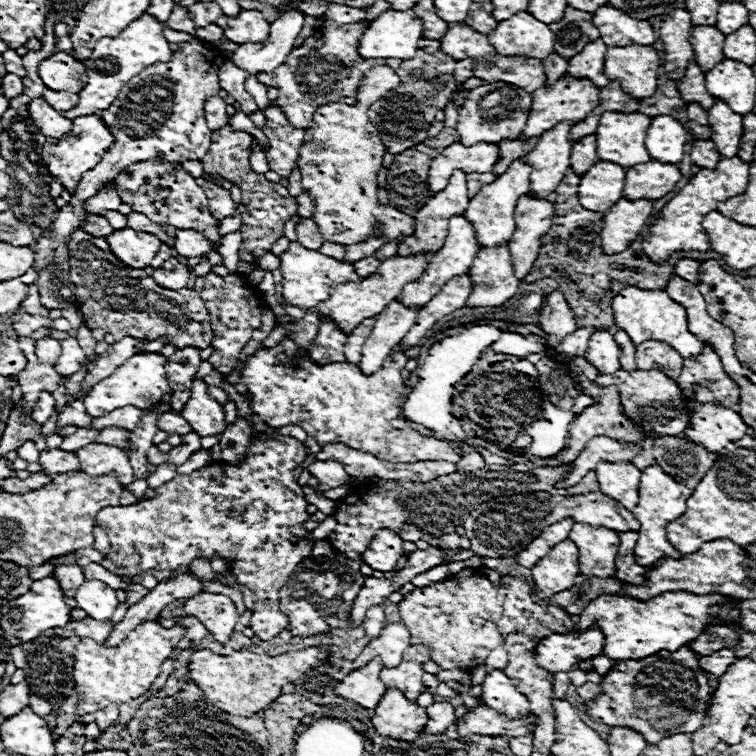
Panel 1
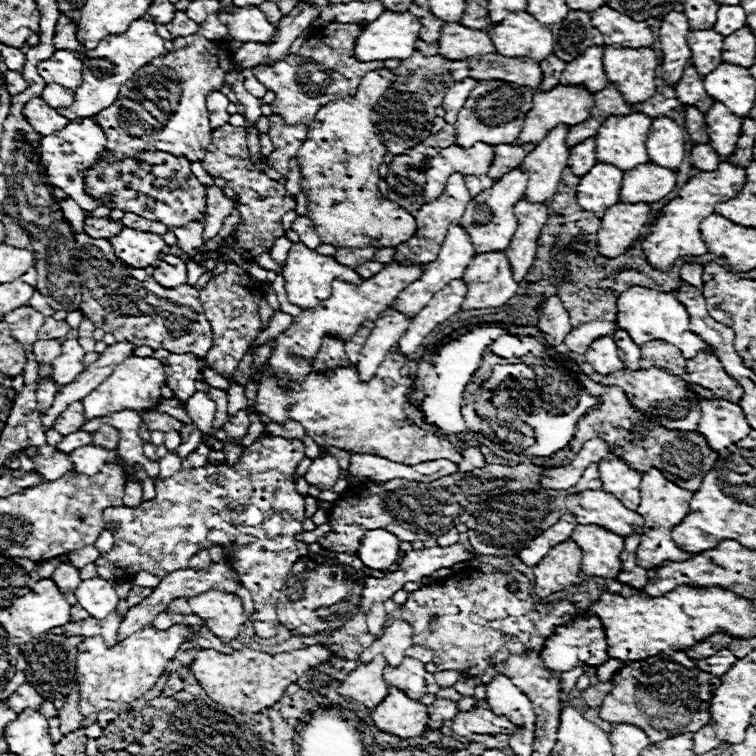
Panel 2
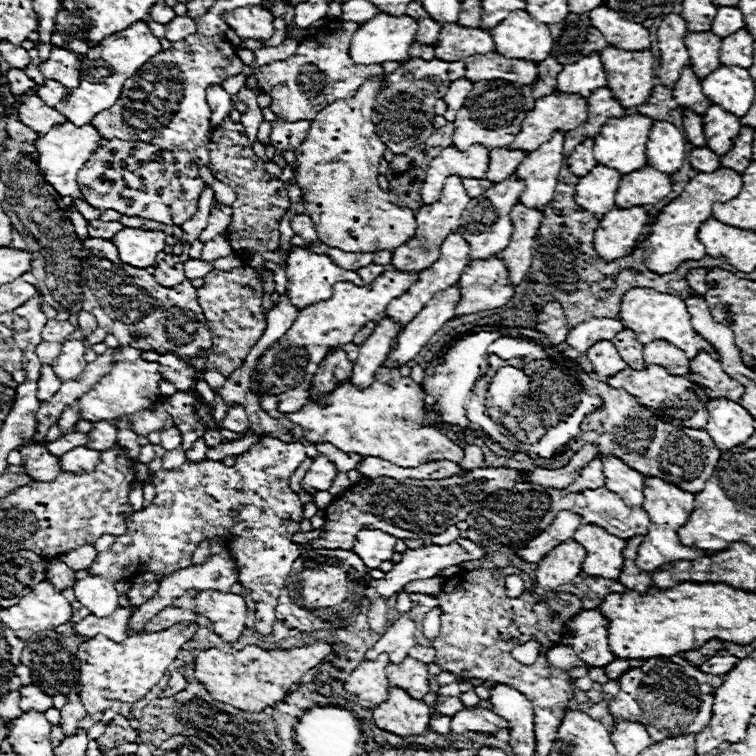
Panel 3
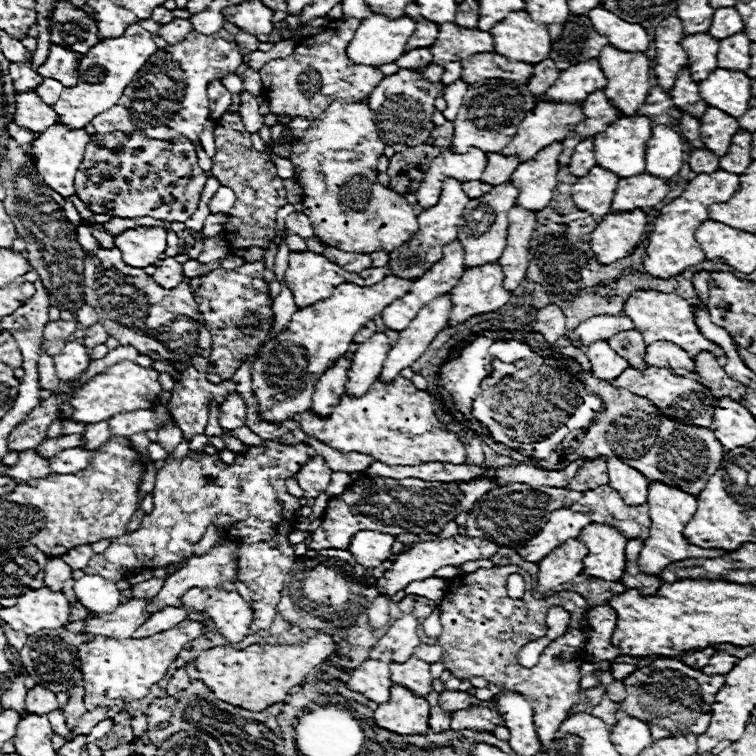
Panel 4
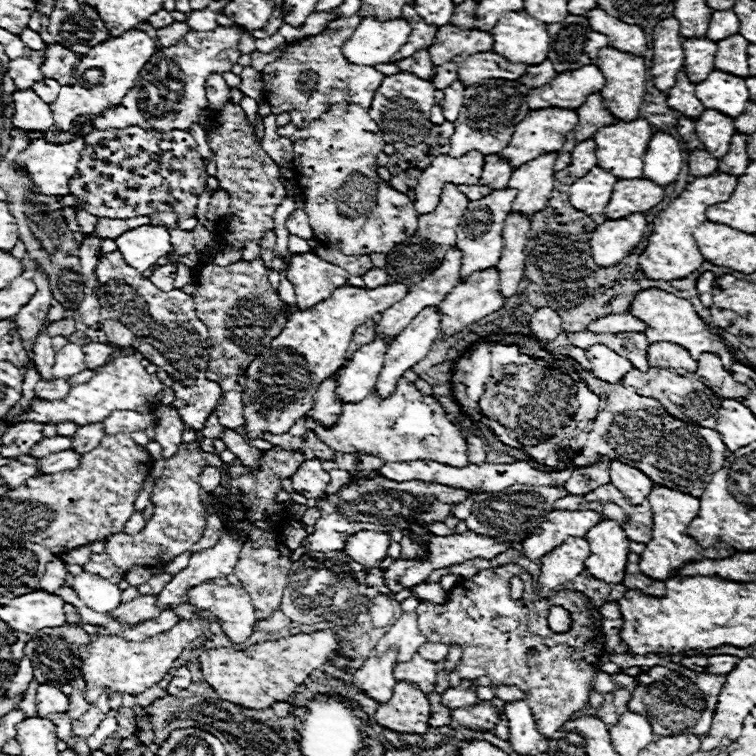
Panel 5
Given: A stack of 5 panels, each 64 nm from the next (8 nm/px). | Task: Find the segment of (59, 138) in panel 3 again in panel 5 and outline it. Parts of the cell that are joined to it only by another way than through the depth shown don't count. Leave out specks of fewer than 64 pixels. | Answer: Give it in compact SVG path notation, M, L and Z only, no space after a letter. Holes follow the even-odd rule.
M78 136L76 140L68 144L46 144L44 138L40 138L40 140L32 140L28 148L22 154L18 154L14 164L28 172L32 180L30 190L38 194L46 194L46 196L64 196L68 194L68 172L76 172L76 164L80 160L82 148L84 148L82 136Z

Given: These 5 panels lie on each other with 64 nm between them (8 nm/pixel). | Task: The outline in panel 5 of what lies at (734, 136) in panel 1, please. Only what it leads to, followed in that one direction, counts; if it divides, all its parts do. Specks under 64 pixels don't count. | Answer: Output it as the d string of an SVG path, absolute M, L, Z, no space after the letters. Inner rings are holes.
M704 110L702 118L696 120L698 140L704 144L704 150L714 154L714 158L722 158L728 152L734 132L734 120L718 114L716 110Z

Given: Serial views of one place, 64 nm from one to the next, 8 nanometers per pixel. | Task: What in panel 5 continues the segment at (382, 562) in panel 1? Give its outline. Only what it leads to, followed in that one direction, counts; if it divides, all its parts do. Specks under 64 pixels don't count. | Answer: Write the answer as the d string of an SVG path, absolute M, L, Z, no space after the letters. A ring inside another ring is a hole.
M360 530L358 534L352 534L346 540L346 546L342 552L354 558L364 568L374 568L380 560L386 558L388 546L390 546L390 538L386 532Z

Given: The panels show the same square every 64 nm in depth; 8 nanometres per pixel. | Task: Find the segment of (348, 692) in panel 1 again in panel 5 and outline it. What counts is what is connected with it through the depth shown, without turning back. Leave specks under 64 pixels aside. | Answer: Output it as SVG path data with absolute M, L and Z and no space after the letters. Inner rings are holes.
M390 648L382 656L368 658L354 674L354 684L380 704L392 698L392 688L396 684L394 678L396 656L398 648Z

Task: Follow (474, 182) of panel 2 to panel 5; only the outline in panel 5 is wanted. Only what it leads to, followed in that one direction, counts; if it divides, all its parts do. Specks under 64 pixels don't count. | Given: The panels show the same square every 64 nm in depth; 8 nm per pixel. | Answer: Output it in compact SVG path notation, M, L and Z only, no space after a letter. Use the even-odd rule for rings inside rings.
M460 186L458 188L470 202L474 202L474 200L480 200L480 198L484 198L484 196L488 196L492 190L490 188L484 188L484 186Z

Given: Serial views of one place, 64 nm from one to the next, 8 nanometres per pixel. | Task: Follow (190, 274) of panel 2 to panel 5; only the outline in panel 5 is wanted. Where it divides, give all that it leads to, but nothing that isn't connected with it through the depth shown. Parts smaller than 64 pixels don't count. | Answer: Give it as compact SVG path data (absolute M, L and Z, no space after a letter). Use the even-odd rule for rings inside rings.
M226 102L218 114L210 118L210 130L206 140L214 152L216 162L216 178L222 190L230 194L230 208L228 214L220 218L216 238L220 240L220 250L214 256L214 262L220 266L228 266L242 258L244 242L260 240L264 232L274 228L272 214L276 206L284 200L286 190L280 184L280 174L276 162L262 150L260 142L256 142L256 130L248 124L246 112L236 102ZM236 214L236 216L234 216Z

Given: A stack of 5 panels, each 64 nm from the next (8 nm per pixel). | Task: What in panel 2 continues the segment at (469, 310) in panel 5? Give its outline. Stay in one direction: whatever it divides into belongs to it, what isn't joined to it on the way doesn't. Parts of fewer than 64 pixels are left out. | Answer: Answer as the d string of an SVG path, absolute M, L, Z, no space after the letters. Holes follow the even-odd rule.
M504 252L478 254L462 278L468 286L462 310L500 308L516 296L518 290Z

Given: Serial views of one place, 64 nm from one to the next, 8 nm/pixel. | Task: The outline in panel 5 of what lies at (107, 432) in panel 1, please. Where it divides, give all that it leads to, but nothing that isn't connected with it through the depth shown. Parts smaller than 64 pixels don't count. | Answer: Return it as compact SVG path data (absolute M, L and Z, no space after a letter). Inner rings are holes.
M100 424L82 426L72 436L72 450L78 454L86 454L86 452L94 450L102 442L102 438L104 438L104 428Z

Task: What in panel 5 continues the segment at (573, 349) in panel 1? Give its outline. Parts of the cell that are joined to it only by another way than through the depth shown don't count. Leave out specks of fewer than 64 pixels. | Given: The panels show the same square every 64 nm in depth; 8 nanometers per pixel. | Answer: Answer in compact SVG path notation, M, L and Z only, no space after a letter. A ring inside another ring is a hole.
M630 312L622 314L610 314L604 316L588 326L590 332L608 332L608 334L618 334L618 332L646 332L646 324L642 320L634 318Z

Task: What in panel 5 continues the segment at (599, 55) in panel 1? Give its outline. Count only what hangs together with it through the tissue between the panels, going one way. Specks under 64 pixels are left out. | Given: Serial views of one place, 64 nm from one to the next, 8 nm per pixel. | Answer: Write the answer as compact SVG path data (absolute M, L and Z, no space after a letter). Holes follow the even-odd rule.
M590 64L578 70L562 72L542 88L532 88L526 94L530 110L540 108L568 108L576 110L586 102L586 96L596 94L604 86L602 72Z

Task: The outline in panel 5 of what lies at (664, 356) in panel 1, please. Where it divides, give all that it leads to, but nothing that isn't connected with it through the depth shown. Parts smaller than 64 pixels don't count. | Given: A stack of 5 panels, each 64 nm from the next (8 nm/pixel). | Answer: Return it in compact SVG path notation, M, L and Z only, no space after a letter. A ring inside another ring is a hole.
M672 342L650 344L648 364L650 366L670 366L670 370L674 370L676 374L686 374L686 376L698 370L698 362L690 356L690 352Z

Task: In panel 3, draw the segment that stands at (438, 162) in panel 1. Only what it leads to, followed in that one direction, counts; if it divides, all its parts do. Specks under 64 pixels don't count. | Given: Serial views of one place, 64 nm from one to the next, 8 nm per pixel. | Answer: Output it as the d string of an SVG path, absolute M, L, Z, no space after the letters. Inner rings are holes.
M472 145L470 150L460 152L454 150L454 146L448 146L440 152L438 158L430 162L430 168L426 172L426 180L420 190L422 204L434 204L440 198L444 180L448 176L460 176L460 178L482 178L482 174L488 168L490 162L490 150L482 148L482 145Z

